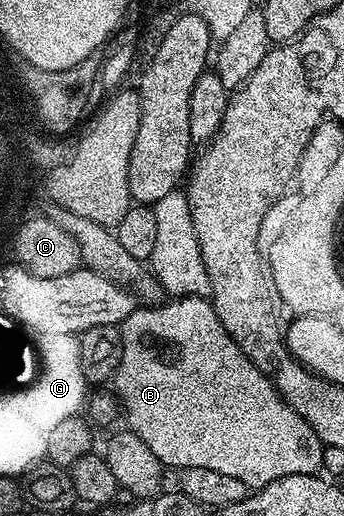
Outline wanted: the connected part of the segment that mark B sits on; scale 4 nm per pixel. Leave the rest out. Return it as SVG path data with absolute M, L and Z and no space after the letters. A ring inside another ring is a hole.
M171 297L161 304L146 304L141 308L135 308L131 314L134 318L126 317L125 322L120 326L123 358L120 360L119 370L115 372L112 387L118 393L118 398L122 401L122 410L126 413L125 429L129 433L140 436L140 440L144 440L144 444L148 444L148 448L152 448L153 454L161 460L163 467L178 466L179 471L188 468L212 468L212 472L221 472L224 476L236 476L236 480L244 480L247 488L261 488L272 484L272 480L280 480L284 476L318 474L323 469L324 447L316 436L316 432L312 432L309 424L283 400L278 389L270 381L270 377L264 372L260 372L260 368L256 368L256 364L252 364L252 360L248 360L248 356L238 347L236 340L232 340L232 336L228 336L224 324L220 324L220 320L216 316L213 301L207 300L205 297ZM154 342L167 342L178 355L169 362L168 359L162 358L161 352L154 347Z

